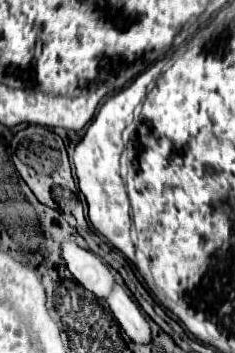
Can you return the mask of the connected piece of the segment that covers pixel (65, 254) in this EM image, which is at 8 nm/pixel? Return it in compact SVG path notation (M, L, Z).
M74 241L60 243L60 251L68 271L84 289L92 291L100 299L104 299L110 293L110 287L114 285L114 277L98 255L82 249Z

